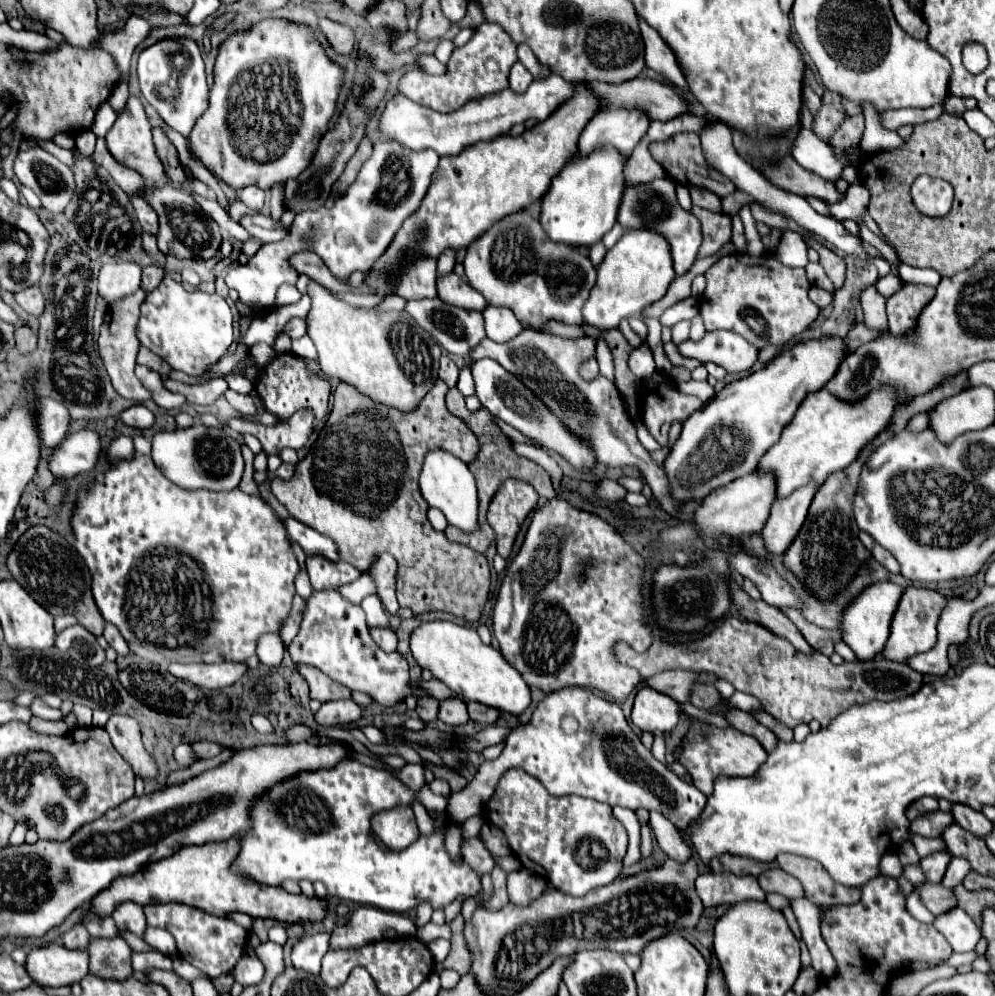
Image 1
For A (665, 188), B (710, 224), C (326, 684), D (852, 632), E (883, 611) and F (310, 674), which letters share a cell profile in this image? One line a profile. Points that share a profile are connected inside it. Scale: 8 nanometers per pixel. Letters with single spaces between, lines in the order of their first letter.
A
B
C F
D E

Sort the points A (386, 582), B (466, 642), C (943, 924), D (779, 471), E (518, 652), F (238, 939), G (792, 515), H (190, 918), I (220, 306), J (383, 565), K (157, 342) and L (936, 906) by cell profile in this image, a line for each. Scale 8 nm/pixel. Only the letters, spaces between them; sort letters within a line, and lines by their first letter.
A J
B
C
D
E
F H
G
I K
L

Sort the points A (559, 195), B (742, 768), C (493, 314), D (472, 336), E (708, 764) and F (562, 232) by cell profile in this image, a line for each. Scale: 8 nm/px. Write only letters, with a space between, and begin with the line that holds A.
A F
B E
C
D

